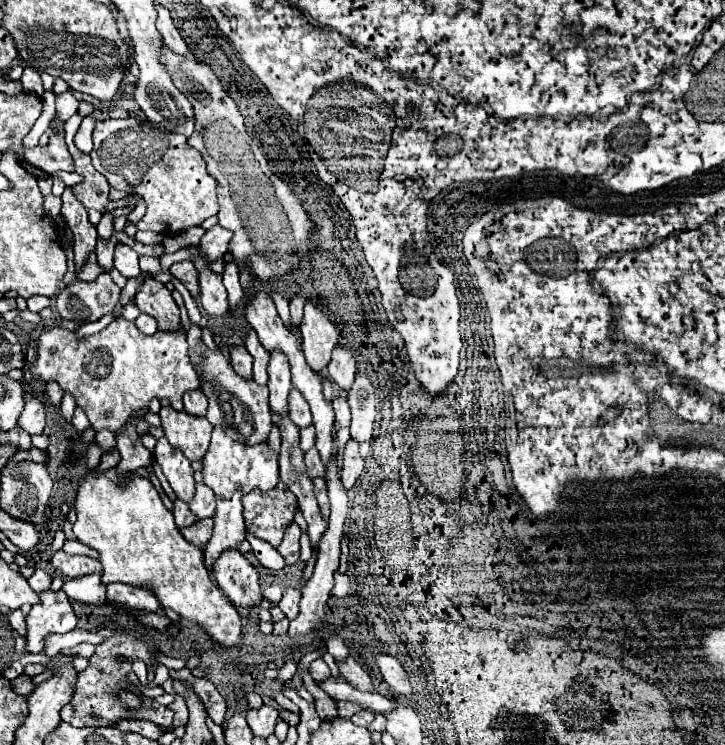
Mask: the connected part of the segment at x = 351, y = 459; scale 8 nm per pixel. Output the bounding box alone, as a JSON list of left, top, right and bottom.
[342,440,364,490]

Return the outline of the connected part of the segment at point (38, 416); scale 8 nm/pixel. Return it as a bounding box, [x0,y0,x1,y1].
[18,398,46,436]

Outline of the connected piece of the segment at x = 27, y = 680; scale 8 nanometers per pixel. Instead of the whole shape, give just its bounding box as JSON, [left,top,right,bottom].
[12,674,34,696]

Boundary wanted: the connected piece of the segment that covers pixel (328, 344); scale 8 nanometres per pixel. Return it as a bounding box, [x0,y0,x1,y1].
[300,302,338,372]

